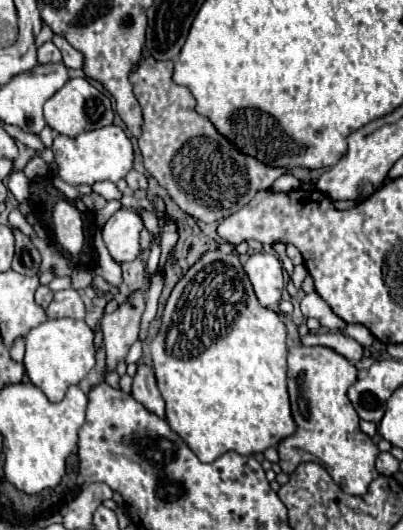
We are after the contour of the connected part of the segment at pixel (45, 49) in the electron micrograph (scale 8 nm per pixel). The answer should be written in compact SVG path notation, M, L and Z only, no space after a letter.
M46 41L38 49L38 63L58 63L60 59L62 59L62 53L60 53L60 49L52 41Z

